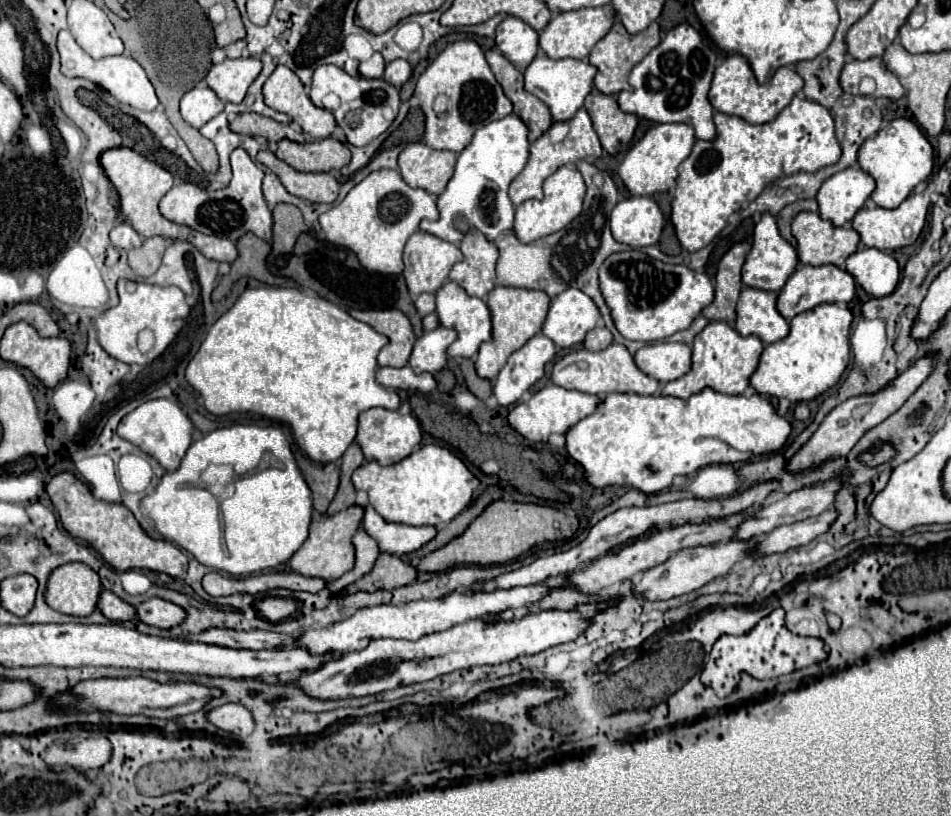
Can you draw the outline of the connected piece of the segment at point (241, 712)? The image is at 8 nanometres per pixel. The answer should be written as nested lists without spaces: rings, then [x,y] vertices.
[[[225,703],[221,707],[215,707],[207,713],[207,719],[215,727],[235,735],[249,735],[255,725],[251,713],[239,703]]]

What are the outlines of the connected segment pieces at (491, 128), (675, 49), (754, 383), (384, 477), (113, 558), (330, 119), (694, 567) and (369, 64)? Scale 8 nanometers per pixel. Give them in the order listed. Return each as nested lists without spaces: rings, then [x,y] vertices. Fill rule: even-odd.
[[[513,113],[477,129],[473,141],[459,153],[455,173],[447,189],[437,199],[441,217],[437,221],[423,221],[421,231],[427,231],[443,241],[457,245],[463,239],[463,233],[455,229],[455,221],[459,217],[465,217],[469,225],[477,227],[487,239],[497,239],[501,231],[513,227],[515,209],[507,197],[507,189],[509,183],[523,171],[527,159],[529,159],[527,127]]]
[[[681,23],[681,25],[673,27],[663,37],[663,41],[643,61],[639,61],[633,67],[633,71],[629,73],[629,89],[621,91],[617,95],[619,107],[625,113],[635,113],[635,115],[645,117],[645,119],[655,121],[655,123],[687,123],[695,129],[697,139],[707,139],[709,141],[711,137],[715,137],[713,107],[707,99],[711,79],[713,79],[713,71],[715,71],[715,53],[711,51],[709,43],[705,43],[701,33],[695,31],[689,23]]]
[[[823,303],[791,319],[791,331],[785,339],[765,347],[757,371],[751,375],[751,387],[771,399],[789,399],[791,403],[811,401],[837,385],[849,363],[849,327],[853,313],[837,303]]]
[[[425,445],[395,465],[383,467],[377,461],[361,465],[353,473],[353,485],[369,493],[369,503],[387,521],[421,527],[455,519],[475,501],[475,491],[481,483],[449,449]]]
[[[59,473],[47,483],[47,493],[53,503],[53,507],[59,513],[59,519],[63,523],[63,529],[89,543],[109,565],[117,572],[124,572],[128,569],[149,569],[167,573],[171,577],[183,577],[187,571],[187,555],[179,551],[177,545],[163,539],[149,537],[133,513],[121,505],[121,503],[103,503],[97,501],[87,483],[77,479],[73,473]]]
[[[277,65],[277,69],[265,81],[265,85],[263,85],[263,97],[265,97],[265,103],[271,109],[287,113],[313,139],[325,139],[325,137],[329,137],[335,131],[335,127],[337,127],[333,113],[327,111],[327,109],[321,109],[321,107],[315,107],[311,103],[309,95],[305,93],[305,87],[303,87],[301,79],[289,67],[285,67],[285,65]]]
[[[731,539],[727,543],[683,549],[677,555],[671,555],[665,563],[645,571],[643,577],[633,585],[633,593],[647,601],[665,601],[665,599],[673,599],[673,597],[691,593],[691,591],[707,585],[715,577],[725,575],[737,561],[743,561],[747,557],[747,549],[751,549],[753,545],[755,545],[755,539],[751,539],[751,541],[733,541]]]
[[[373,53],[371,59],[367,59],[367,61],[363,61],[363,63],[359,65],[359,73],[361,73],[363,77],[367,77],[367,79],[381,77],[381,75],[383,75],[383,69],[385,69],[385,61],[383,61],[383,57],[381,57],[379,53]]]

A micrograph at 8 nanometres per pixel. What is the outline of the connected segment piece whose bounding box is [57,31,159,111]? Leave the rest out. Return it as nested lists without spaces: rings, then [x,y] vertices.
[[[61,31],[59,39],[57,39],[57,49],[61,55],[61,73],[65,77],[83,77],[93,81],[95,85],[103,87],[105,91],[109,91],[117,101],[127,103],[135,109],[141,111],[155,111],[159,107],[159,99],[155,95],[155,89],[151,85],[151,81],[147,79],[143,67],[133,59],[133,57],[125,57],[125,55],[117,55],[117,57],[103,57],[103,59],[93,59],[89,57],[73,39],[73,35],[69,31]]]

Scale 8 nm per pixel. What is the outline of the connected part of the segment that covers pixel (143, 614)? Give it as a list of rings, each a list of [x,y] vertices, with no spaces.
[[[155,597],[137,605],[137,617],[147,625],[153,625],[159,629],[171,629],[175,625],[181,625],[187,613],[179,605],[165,601],[161,597]]]

